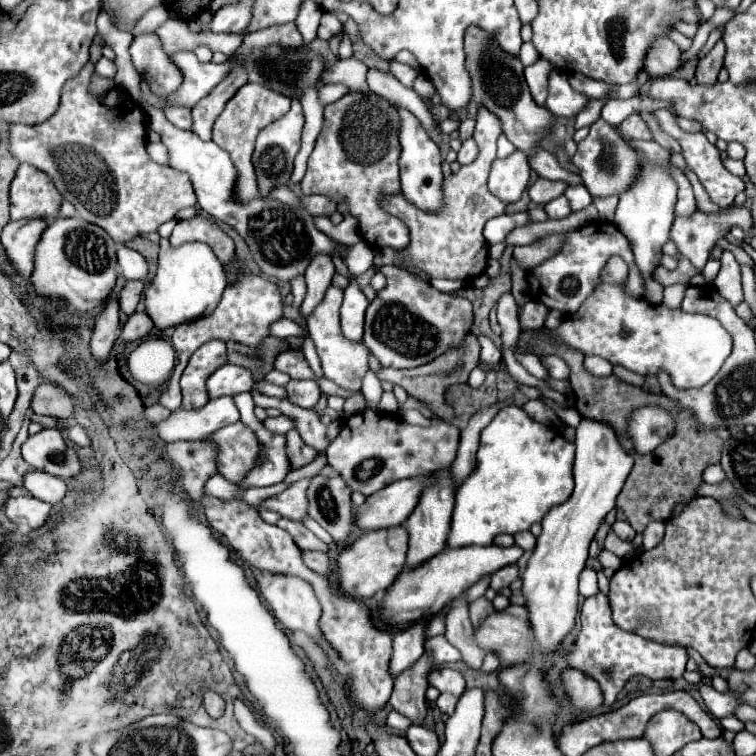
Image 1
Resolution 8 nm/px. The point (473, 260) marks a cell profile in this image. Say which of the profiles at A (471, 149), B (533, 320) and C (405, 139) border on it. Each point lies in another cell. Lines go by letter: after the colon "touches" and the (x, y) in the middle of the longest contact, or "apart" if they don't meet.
A: touches (478, 152)
B: apart
C: touches (424, 210)

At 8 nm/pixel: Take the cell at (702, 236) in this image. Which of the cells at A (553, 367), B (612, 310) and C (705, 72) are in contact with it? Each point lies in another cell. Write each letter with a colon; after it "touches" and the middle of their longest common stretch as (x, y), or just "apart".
A: apart
B: apart
C: apart

